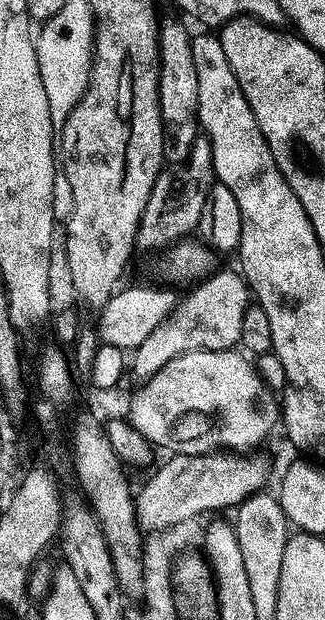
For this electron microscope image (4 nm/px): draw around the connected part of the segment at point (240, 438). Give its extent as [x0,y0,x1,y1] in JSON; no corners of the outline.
[127,350,283,455]

